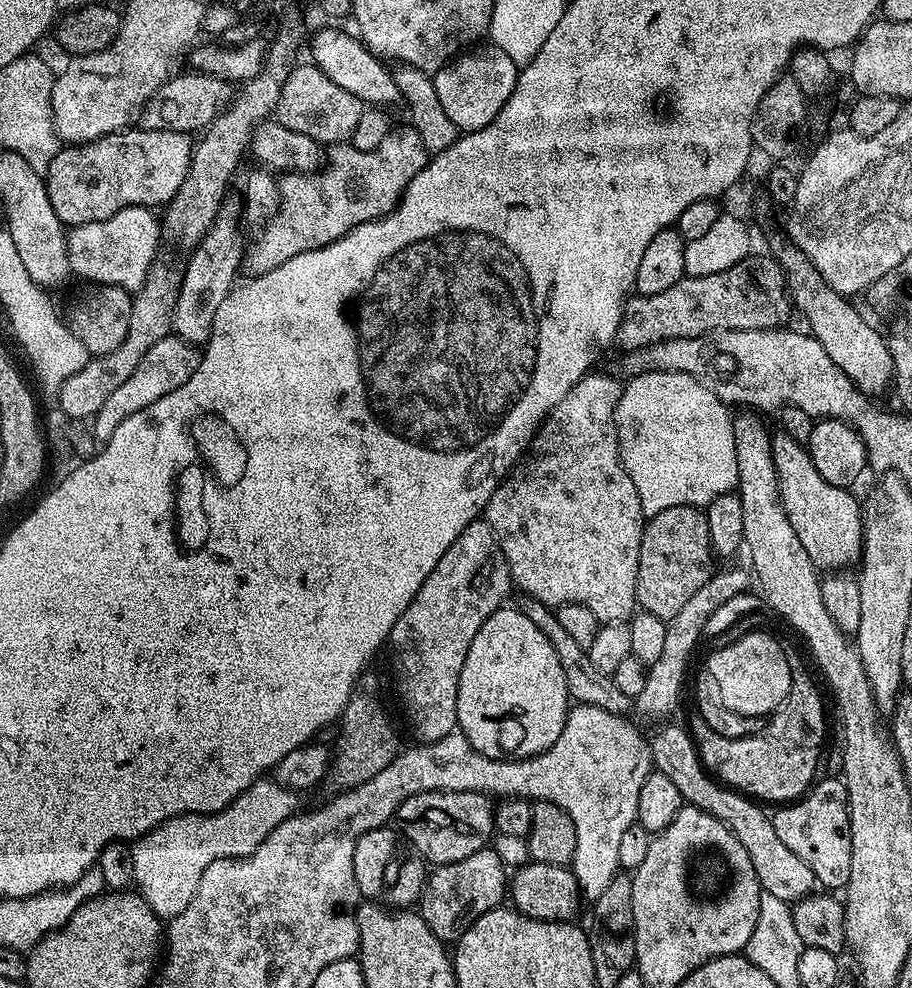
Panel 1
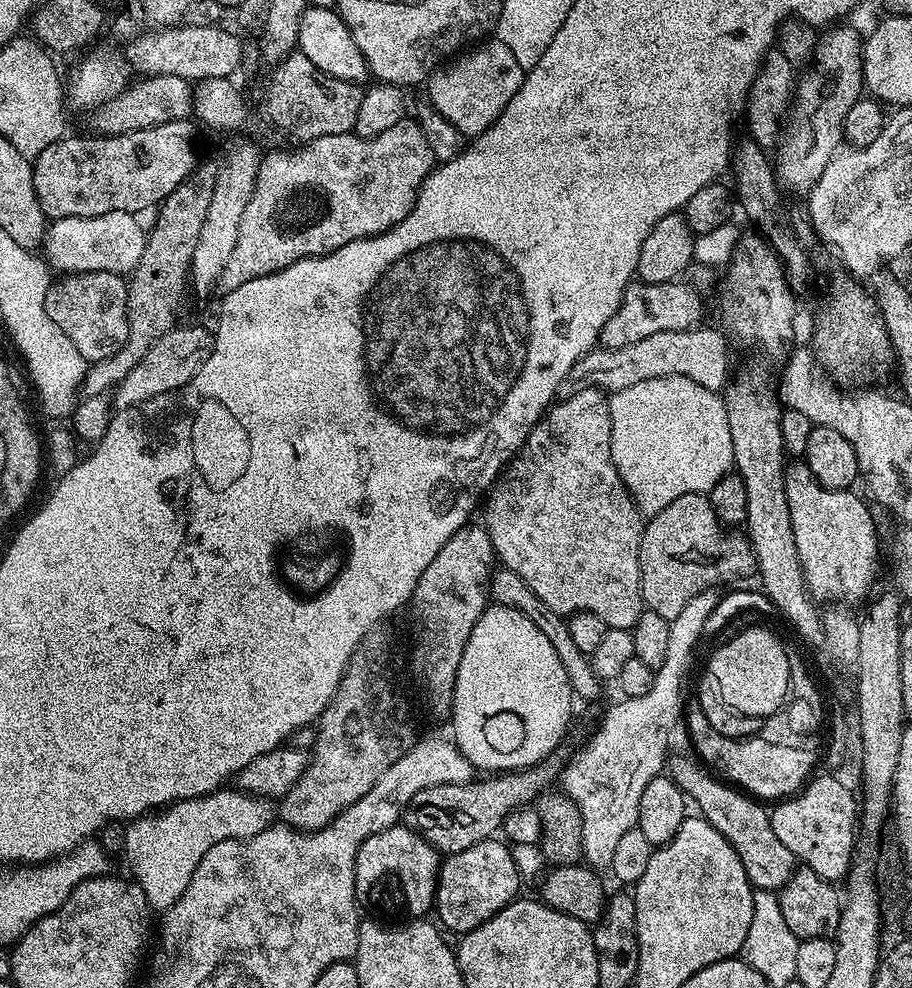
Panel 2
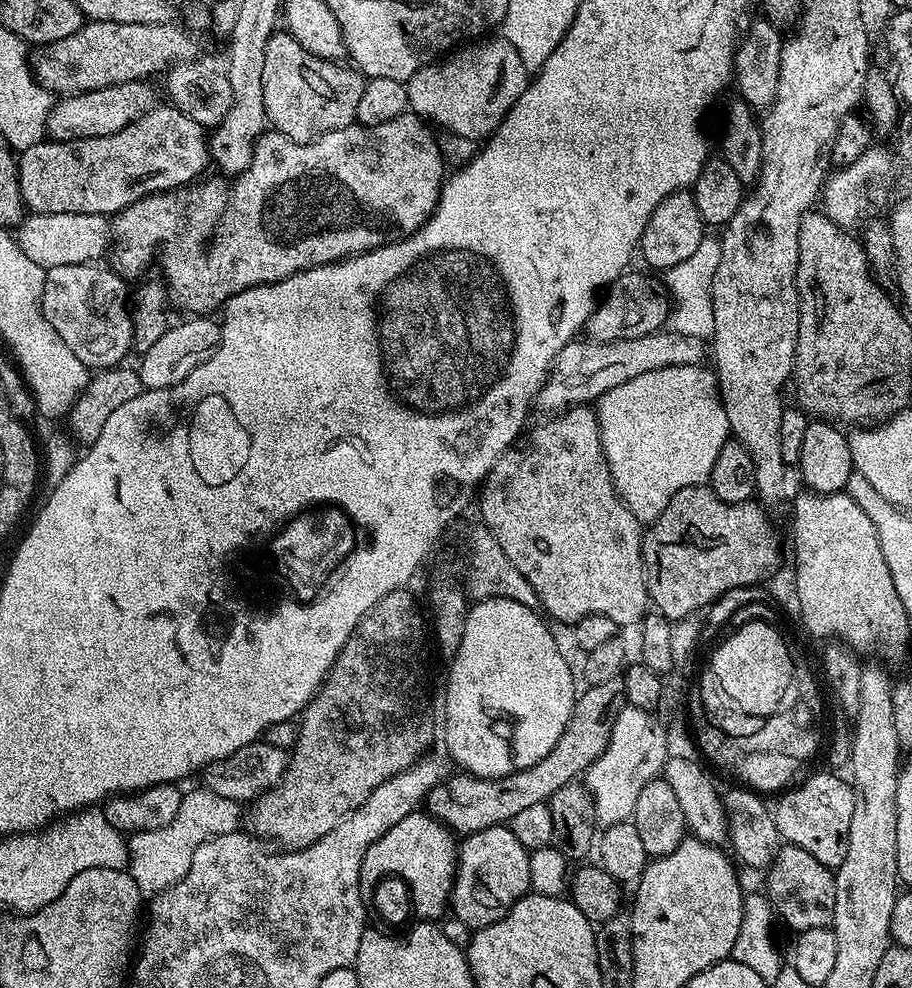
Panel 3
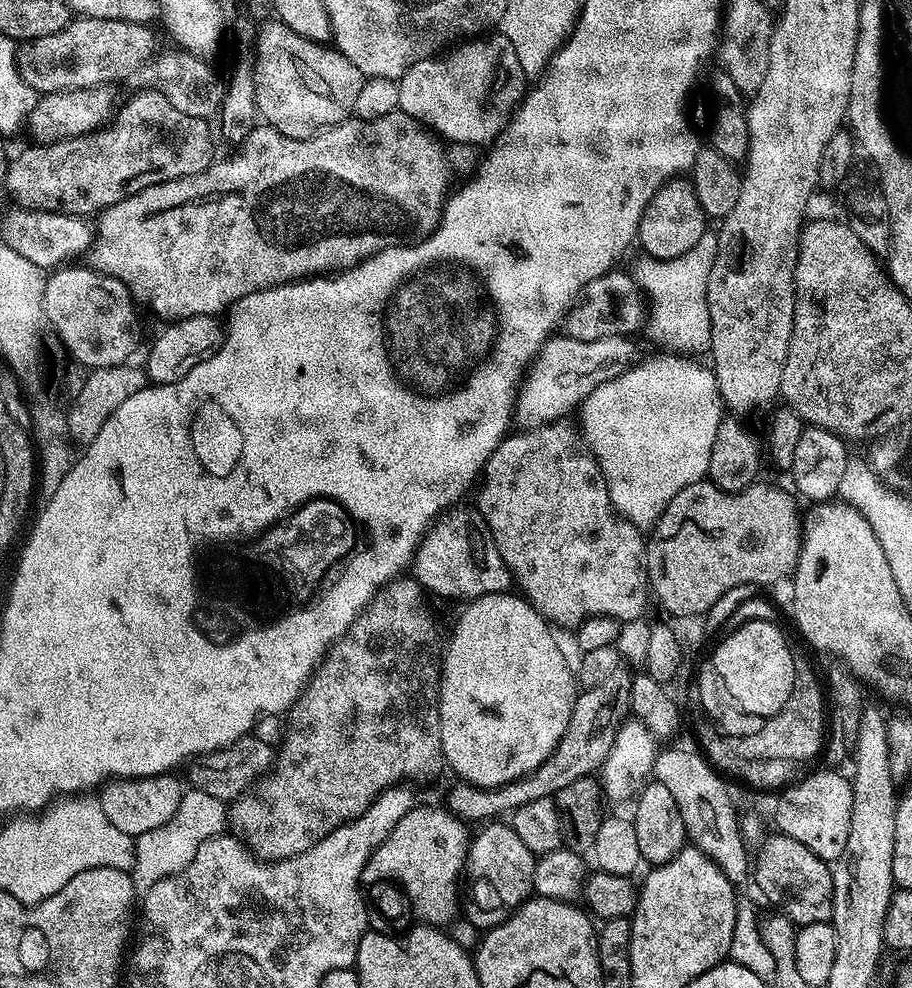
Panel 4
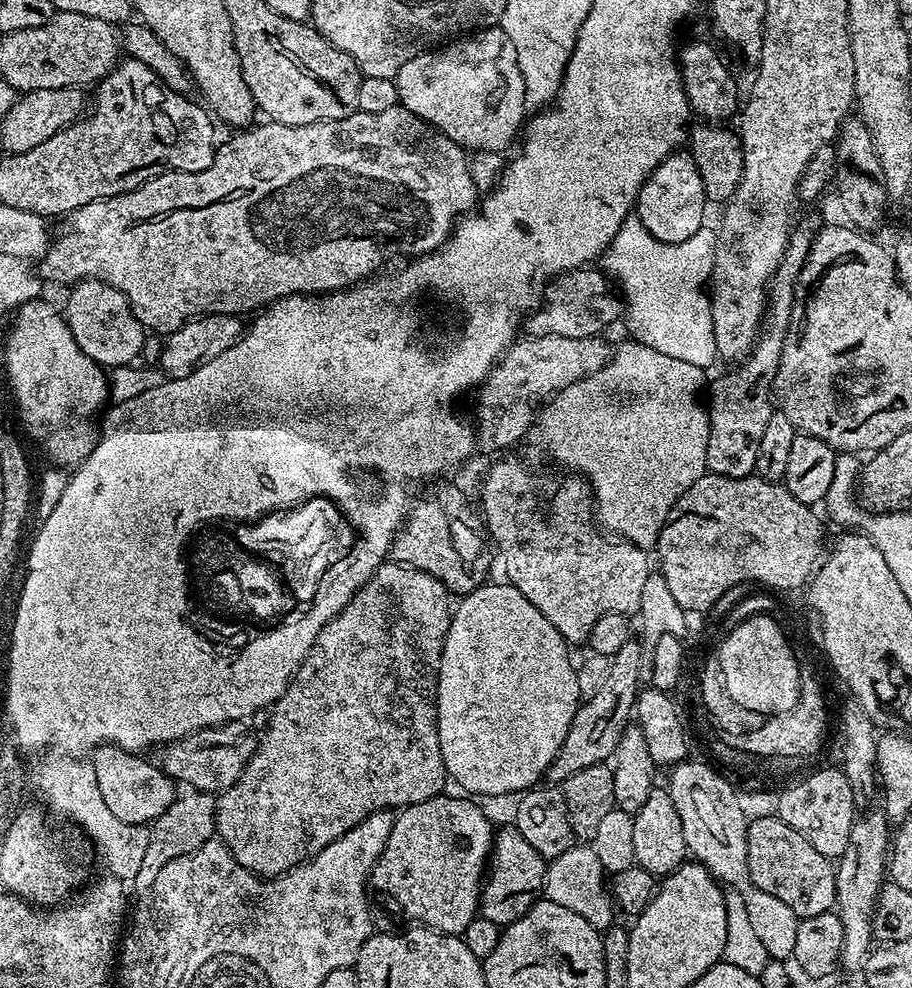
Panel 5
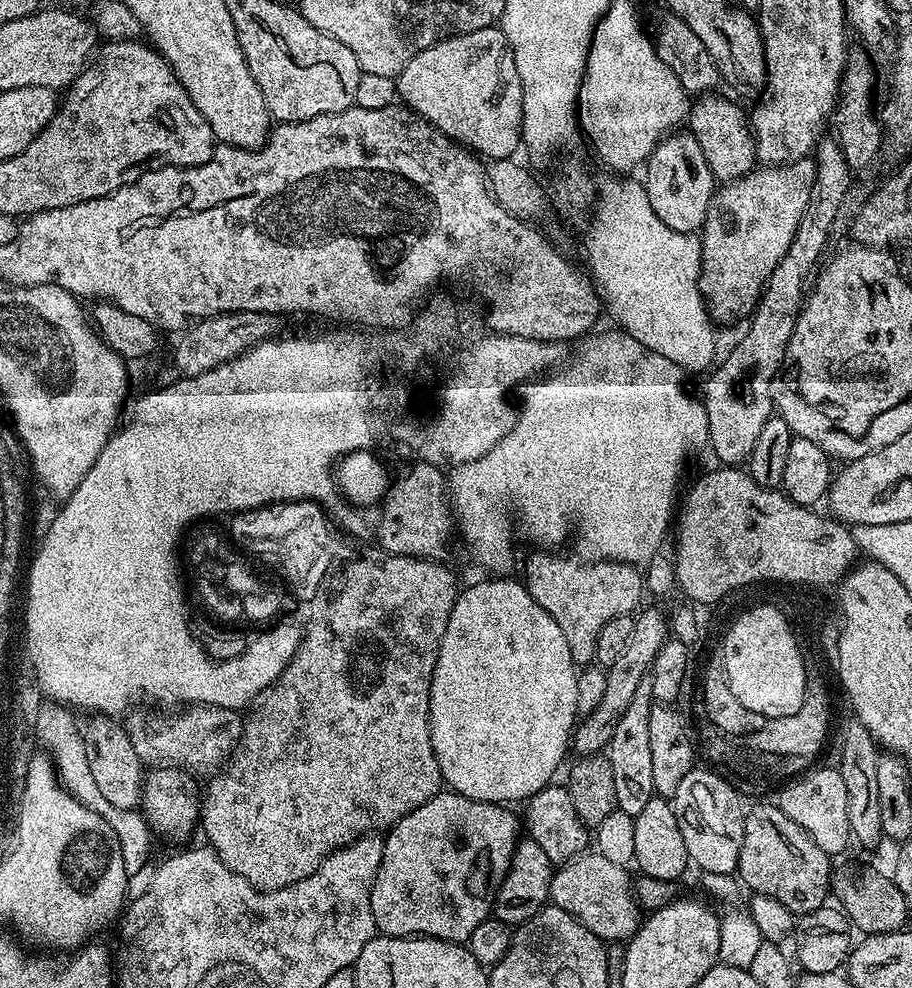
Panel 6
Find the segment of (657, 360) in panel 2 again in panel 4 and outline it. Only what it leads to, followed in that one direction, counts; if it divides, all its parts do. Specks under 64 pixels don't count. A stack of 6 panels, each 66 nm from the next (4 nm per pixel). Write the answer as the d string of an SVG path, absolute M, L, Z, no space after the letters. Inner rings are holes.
M567 334L559 335L553 335L541 344L526 368L526 375L519 381L514 396L514 420L520 423L521 429L541 428L543 424L563 421L563 416L571 408L572 411L577 409L585 397L602 386L602 382L624 372L637 359L635 346L624 334L594 338L594 342L582 342Z

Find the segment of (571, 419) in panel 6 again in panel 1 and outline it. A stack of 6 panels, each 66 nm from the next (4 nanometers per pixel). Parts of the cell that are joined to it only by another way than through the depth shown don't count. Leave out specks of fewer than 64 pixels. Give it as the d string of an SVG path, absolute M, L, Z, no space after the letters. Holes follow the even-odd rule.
M643 372L631 377L623 385L624 393L616 407L616 429L618 430L618 442L620 443L620 461L624 463L626 474L630 474L630 482L634 482L634 490L638 490L638 502L642 502L642 510L645 517L657 516L662 510L670 510L670 506L686 506L703 509L710 502L714 502L719 496L729 495L738 485L738 454L734 446L734 419L729 405L723 404L715 394L706 390L702 382L694 382L690 374L678 374L677 372Z

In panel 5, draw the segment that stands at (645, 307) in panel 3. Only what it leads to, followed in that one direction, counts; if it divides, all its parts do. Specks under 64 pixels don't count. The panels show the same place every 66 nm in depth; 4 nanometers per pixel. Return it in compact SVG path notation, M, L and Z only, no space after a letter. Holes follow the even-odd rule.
M585 266L571 272L561 272L555 277L547 285L546 303L527 317L527 335L558 334L562 338L590 338L601 335L605 331L603 328L608 328L616 319L621 319L621 297L614 291L609 277L603 271L595 272L594 269L595 267Z

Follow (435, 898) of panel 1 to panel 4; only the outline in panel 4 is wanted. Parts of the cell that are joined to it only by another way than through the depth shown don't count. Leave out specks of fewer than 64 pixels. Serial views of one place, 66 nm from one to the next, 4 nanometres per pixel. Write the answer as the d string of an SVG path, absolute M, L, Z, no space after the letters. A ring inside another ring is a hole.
M488 822L483 825L484 828L480 833L471 837L468 845L468 862L466 865L466 880L469 880L468 884L468 912L466 912L466 918L474 924L479 930L487 930L498 926L502 921L507 920L525 900L529 899L533 895L534 889L532 883L534 882L534 870L536 869L536 861L538 859L536 853L530 851L526 846L526 842L522 842L522 838L518 838L518 834L514 834L511 823L504 822L504 824L496 824L500 822Z

